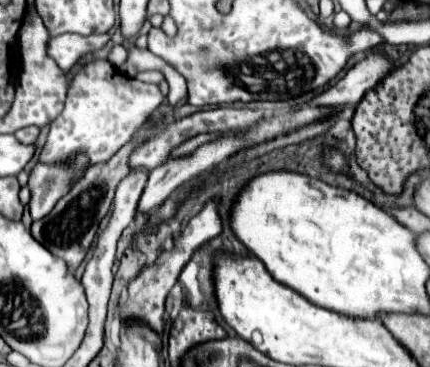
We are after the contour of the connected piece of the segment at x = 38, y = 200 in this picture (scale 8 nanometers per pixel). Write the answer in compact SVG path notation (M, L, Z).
M75 155L71 167L55 167L55 163L37 163L29 175L29 211L33 221L43 219L55 207L55 203L71 191L75 185L75 175L83 175L87 169L87 155Z

